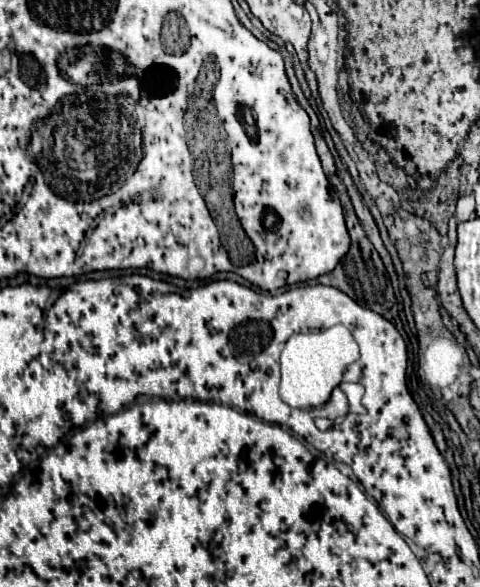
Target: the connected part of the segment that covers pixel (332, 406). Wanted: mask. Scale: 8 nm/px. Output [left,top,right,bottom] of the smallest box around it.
[322,387,346,419]

